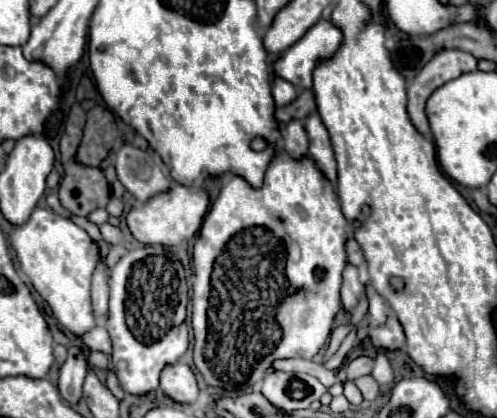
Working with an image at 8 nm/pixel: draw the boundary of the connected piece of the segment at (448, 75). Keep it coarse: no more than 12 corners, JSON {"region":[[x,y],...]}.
{"region":[[444,50],[408,86],[408,116],[420,134],[432,134],[424,106],[448,80],[474,72],[468,52]]}

